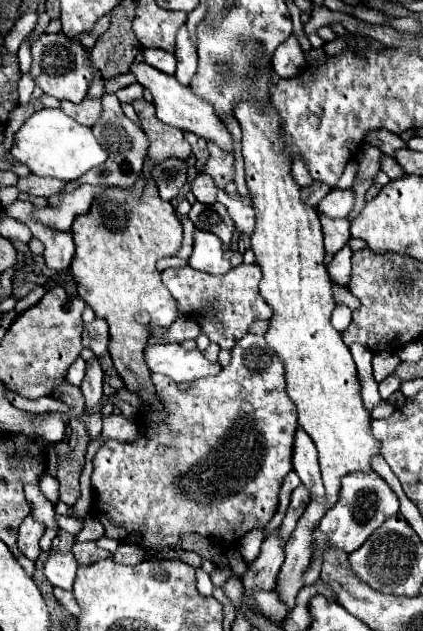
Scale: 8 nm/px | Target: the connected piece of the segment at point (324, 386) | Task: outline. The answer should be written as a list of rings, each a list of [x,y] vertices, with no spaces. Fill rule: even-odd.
[[[258,41],[252,43],[252,51],[258,57],[254,65],[254,75],[250,75],[248,79],[248,95],[240,97],[234,103],[234,117],[242,127],[246,183],[252,207],[256,211],[252,251],[256,255],[256,263],[264,273],[260,281],[260,295],[274,311],[274,317],[270,319],[270,329],[264,337],[284,363],[286,391],[298,409],[300,427],[314,439],[320,469],[324,471],[326,489],[326,495],[322,499],[312,499],[308,503],[296,529],[286,541],[286,561],[280,569],[282,595],[286,595],[286,603],[294,607],[294,599],[302,589],[302,571],[306,571],[306,563],[312,559],[314,527],[318,525],[320,517],[338,501],[342,477],[354,471],[372,471],[370,461],[372,457],[380,455],[382,443],[372,435],[372,419],[362,401],[352,353],[344,345],[342,335],[330,325],[330,315],[336,307],[330,291],[332,281],[348,286],[352,251],[348,249],[347,243],[344,249],[334,255],[326,273],[326,251],[318,211],[316,207],[306,205],[300,197],[302,187],[292,177],[292,159],[288,155],[288,145],[284,139],[278,111],[266,111],[266,103],[270,103],[270,67],[262,61],[266,59],[266,51]]]

